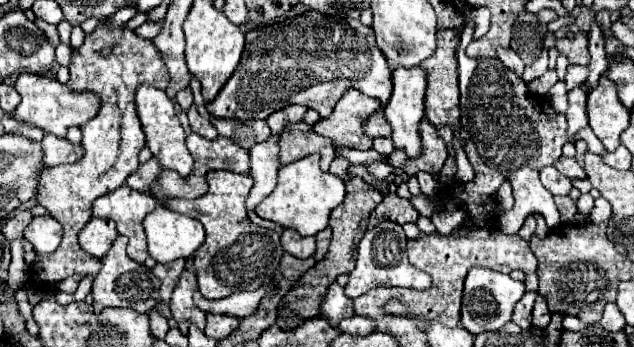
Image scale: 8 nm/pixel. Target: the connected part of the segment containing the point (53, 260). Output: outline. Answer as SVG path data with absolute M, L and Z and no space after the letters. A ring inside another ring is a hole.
M108 20L100 22L98 28L86 36L84 44L72 50L72 62L68 66L70 80L68 88L82 92L90 90L102 98L102 106L96 118L86 122L82 130L82 148L84 156L76 164L60 164L52 168L44 168L40 176L38 188L38 204L48 210L64 228L62 244L52 254L36 256L30 266L30 286L34 288L54 288L68 276L78 274L80 278L96 276L102 268L102 260L88 256L78 244L78 232L92 218L92 202L114 188L122 186L126 178L138 168L138 154L146 146L142 124L136 114L136 90L140 84L151 84L161 90L166 90L170 82L168 68L150 40L136 36L126 26L110 26ZM104 48L112 48L108 56L102 54Z

